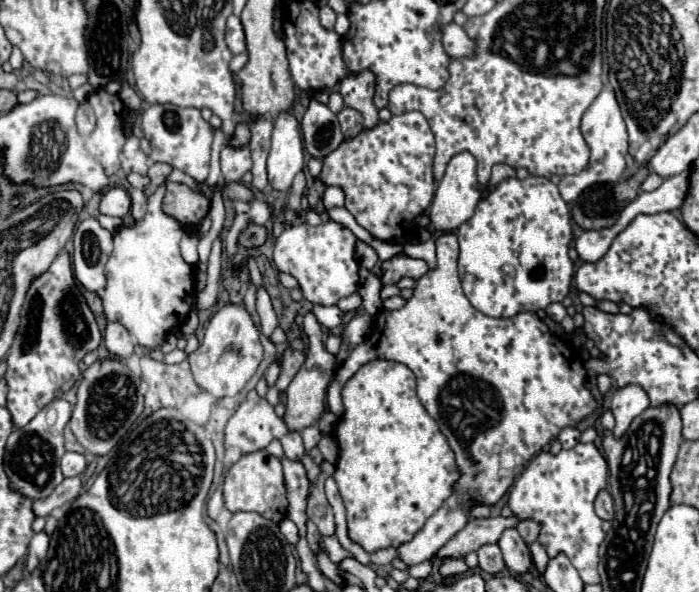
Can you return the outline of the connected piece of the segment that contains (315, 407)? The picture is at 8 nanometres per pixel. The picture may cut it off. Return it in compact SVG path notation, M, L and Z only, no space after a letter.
M313 312L305 314L305 322L303 322L303 330L309 336L309 352L307 352L307 360L301 366L301 370L297 372L297 376L291 380L289 388L287 388L287 412L285 412L285 424L289 430L293 432L301 432L307 426L313 426L321 414L325 412L325 396L327 396L327 386L335 376L337 370L337 360L333 354L329 354L321 342L321 324L317 322Z

